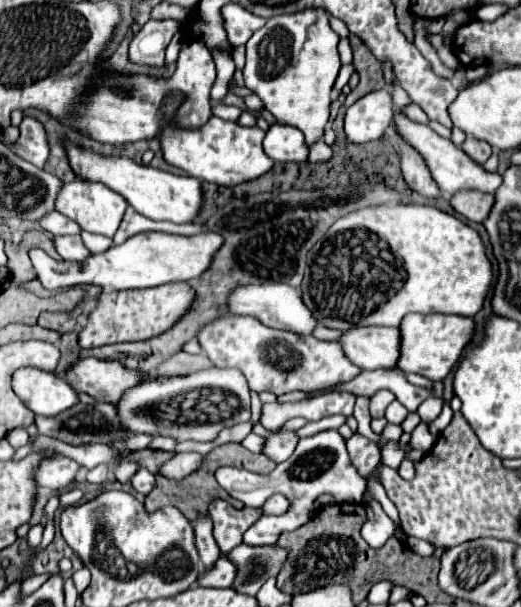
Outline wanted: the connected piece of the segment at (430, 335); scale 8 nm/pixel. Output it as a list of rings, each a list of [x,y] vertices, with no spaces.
[[[409,314],[399,324],[399,338],[401,338],[401,354],[399,354],[399,368],[409,374],[421,374],[433,382],[443,380],[451,368],[459,362],[459,356],[467,342],[473,336],[473,320],[465,316],[447,316],[447,314]]]

